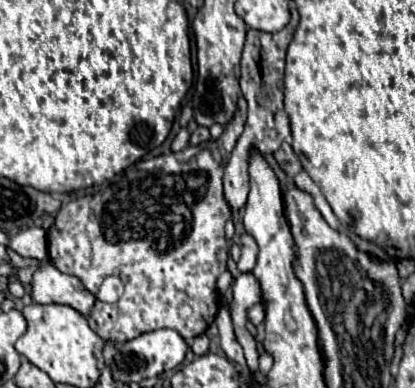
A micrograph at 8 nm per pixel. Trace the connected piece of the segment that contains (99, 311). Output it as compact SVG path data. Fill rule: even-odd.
M240 96L234 120L224 128L220 140L210 140L198 146L188 146L182 152L140 160L118 174L104 190L68 202L56 214L54 226L48 230L50 262L60 272L80 278L90 294L98 294L102 280L110 274L120 276L124 282L124 296L118 302L106 304L96 300L90 312L98 336L106 342L118 346L136 338L138 334L158 328L172 328L188 344L192 344L192 340L206 332L206 328L214 322L220 298L216 278L226 270L228 260L224 224L232 218L230 206L222 194L222 170L242 134L246 110L246 100Z

